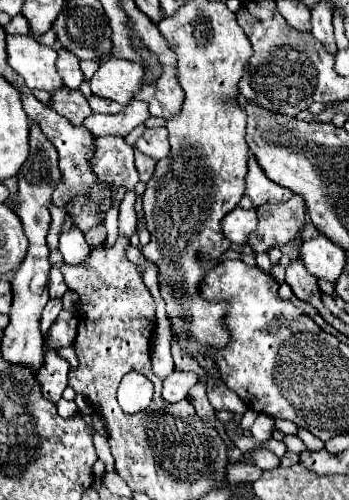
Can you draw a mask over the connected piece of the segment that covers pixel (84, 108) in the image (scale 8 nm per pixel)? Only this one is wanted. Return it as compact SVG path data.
M61 87L59 91L53 93L53 109L67 117L73 125L81 125L85 117L91 115L91 107L85 99L85 95L81 91L69 89L69 87Z

